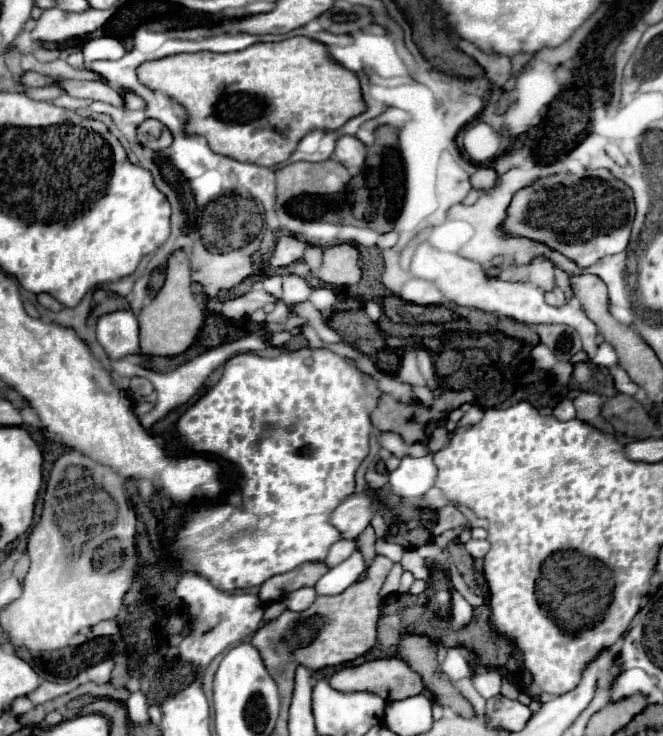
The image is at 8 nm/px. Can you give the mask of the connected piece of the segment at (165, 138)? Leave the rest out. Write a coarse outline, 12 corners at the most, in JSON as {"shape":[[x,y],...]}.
{"shape":[[146,119],[138,127],[138,143],[162,151],[172,143],[166,125]]}

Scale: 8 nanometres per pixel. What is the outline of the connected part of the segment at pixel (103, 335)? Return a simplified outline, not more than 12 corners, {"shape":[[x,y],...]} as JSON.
{"shape":[[132,311],[102,315],[96,339],[110,359],[138,351]]}

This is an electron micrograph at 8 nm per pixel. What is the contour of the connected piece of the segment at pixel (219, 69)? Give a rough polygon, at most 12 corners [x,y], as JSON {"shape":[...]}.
{"shape":[[308,37],[144,61],[184,135],[264,167],[364,111]]}

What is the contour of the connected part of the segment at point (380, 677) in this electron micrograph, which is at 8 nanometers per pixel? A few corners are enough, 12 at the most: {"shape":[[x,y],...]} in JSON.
{"shape":[[374,659],[330,677],[336,691],[368,691],[386,703],[424,691],[402,659]]}

